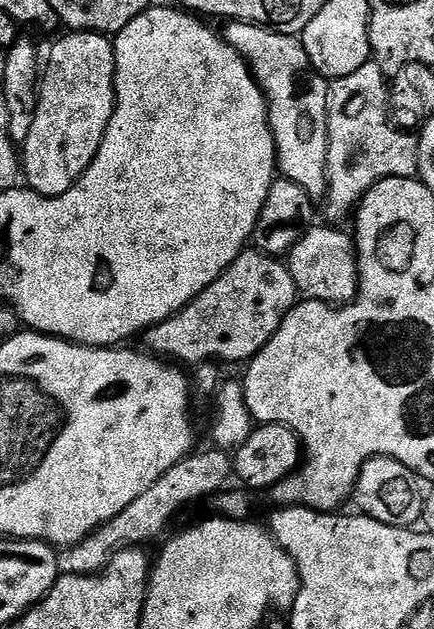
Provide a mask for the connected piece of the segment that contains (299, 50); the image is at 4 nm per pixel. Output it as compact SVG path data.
M231 21L225 38L247 60L252 75L267 99L267 119L275 142L277 171L280 176L305 189L316 201L327 197L327 128L328 80L319 76L320 68L312 63L302 42L295 35L285 35L258 23Z

